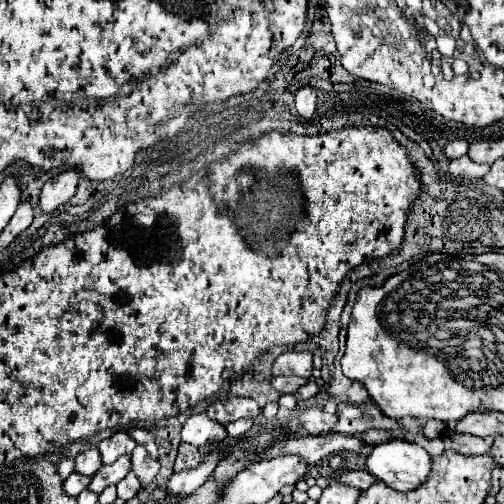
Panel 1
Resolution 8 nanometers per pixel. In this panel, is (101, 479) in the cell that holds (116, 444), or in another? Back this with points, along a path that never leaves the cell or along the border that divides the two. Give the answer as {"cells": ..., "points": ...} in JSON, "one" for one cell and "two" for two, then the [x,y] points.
{"cells":"two","points":[[103,465],[113,464],[120,456],[126,454],[131,455]]}

